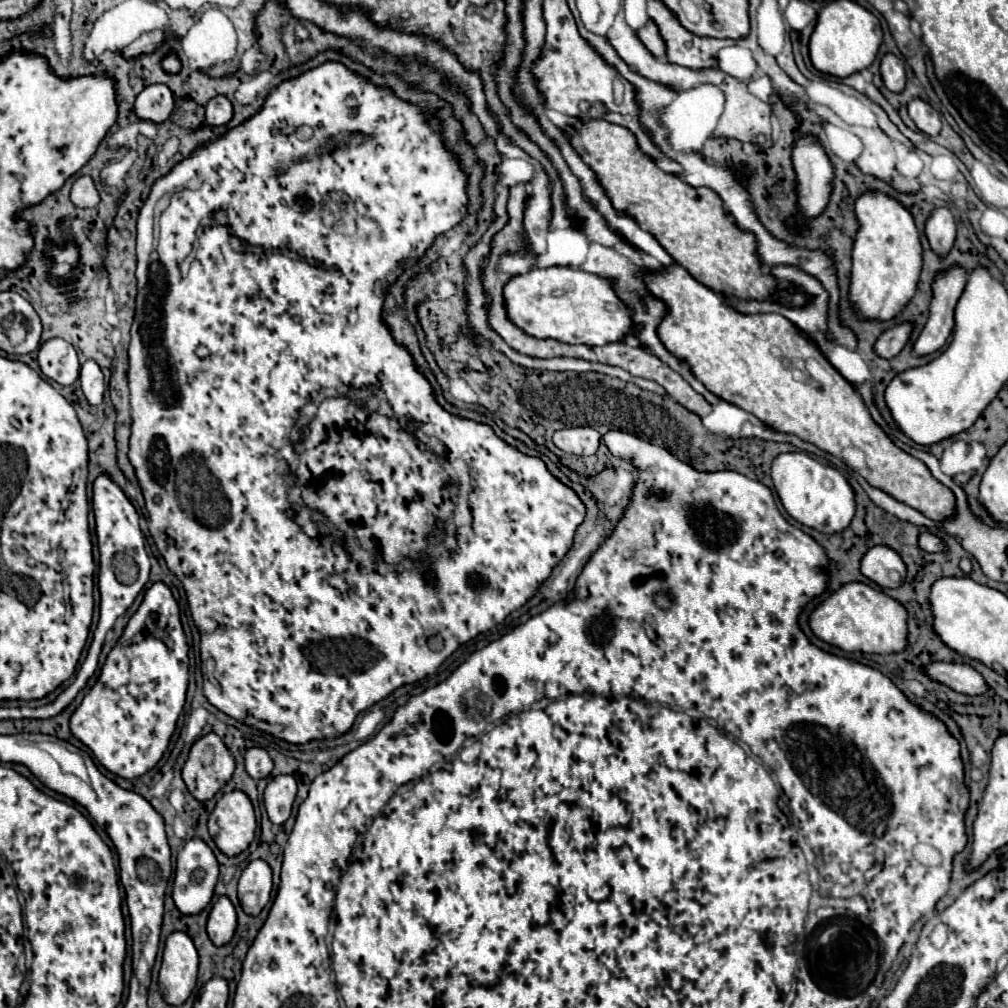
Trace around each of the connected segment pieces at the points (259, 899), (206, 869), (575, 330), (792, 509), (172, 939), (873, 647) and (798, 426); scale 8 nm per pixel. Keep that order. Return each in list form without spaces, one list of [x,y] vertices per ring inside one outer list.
[[[252,860],[238,880],[238,900],[246,914],[258,916],[272,892],[272,870],[264,860]]]
[[[200,838],[186,840],[184,848],[180,850],[180,854],[176,858],[176,874],[174,874],[174,890],[172,890],[172,898],[178,906],[178,910],[182,914],[202,912],[212,900],[216,882],[218,882],[218,860],[216,860],[212,848]]]
[[[568,266],[534,268],[526,274],[514,276],[504,286],[504,300],[510,320],[534,338],[556,338],[566,344],[602,346],[624,340],[642,328],[632,322],[632,308],[616,296],[610,278]]]
[[[804,452],[780,454],[772,462],[772,482],[786,512],[800,524],[824,534],[842,532],[854,516],[854,492],[846,478],[832,466],[824,466]]]
[[[172,932],[166,938],[160,966],[160,994],[168,1004],[184,1004],[190,996],[198,974],[198,952],[184,932]]]
[[[850,582],[826,598],[810,616],[810,628],[814,634],[846,652],[866,652],[866,654],[894,654],[906,648],[906,608],[898,600],[886,596],[884,592],[862,584]]]
[[[670,266],[646,276],[646,284],[670,308],[670,314],[658,328],[660,340],[692,368],[694,376],[712,394],[754,414],[770,428],[794,434],[836,458],[848,446],[862,450],[866,466],[858,468],[858,474],[870,486],[882,488],[894,500],[922,512],[934,522],[954,516],[954,492],[940,484],[924,462],[894,446],[874,422],[854,386],[784,316],[738,314],[722,296],[696,282],[682,266]]]

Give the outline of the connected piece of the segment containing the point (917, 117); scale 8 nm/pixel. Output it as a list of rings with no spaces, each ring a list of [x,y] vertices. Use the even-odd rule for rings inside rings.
[[[914,98],[908,104],[908,114],[910,114],[912,122],[918,126],[920,132],[924,132],[926,136],[938,136],[942,124],[940,124],[938,112],[930,104],[926,104],[920,98]]]

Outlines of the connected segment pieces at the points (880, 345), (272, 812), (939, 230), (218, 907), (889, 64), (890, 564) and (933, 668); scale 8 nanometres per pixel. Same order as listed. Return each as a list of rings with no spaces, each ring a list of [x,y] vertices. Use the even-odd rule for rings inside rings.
[[[900,322],[892,328],[888,328],[874,344],[874,350],[882,358],[894,358],[910,340],[914,324],[912,322]]]
[[[276,776],[264,792],[264,806],[272,824],[284,824],[290,818],[292,804],[296,798],[296,778]]]
[[[938,208],[926,222],[926,238],[938,256],[948,256],[956,238],[956,222],[948,208]]]
[[[220,896],[208,916],[208,936],[214,946],[224,946],[230,942],[236,930],[236,910],[226,896]]]
[[[886,54],[880,64],[880,74],[882,82],[890,92],[902,92],[906,86],[906,74],[904,74],[904,64],[900,58],[894,54]]]
[[[872,546],[864,554],[860,570],[880,588],[898,588],[906,578],[906,564],[898,556],[898,552],[886,546]]]
[[[934,662],[926,668],[926,672],[932,680],[938,680],[938,682],[942,682],[942,684],[946,684],[952,690],[962,692],[962,694],[978,696],[978,694],[984,694],[988,688],[984,676],[968,664]]]

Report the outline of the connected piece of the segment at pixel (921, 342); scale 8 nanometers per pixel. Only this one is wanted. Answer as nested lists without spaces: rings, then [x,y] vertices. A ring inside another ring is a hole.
[[[958,266],[938,274],[934,280],[934,298],[930,306],[930,318],[914,344],[918,356],[932,354],[944,346],[954,328],[954,308],[966,286],[966,272]]]

